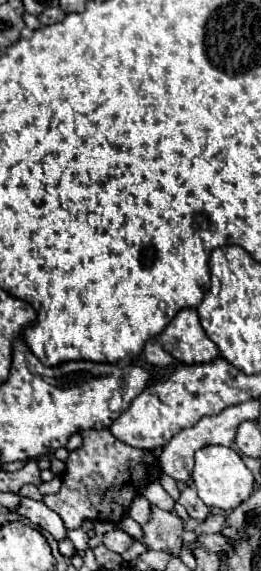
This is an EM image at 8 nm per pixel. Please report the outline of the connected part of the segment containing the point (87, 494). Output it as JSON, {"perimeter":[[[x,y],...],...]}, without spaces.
{"perimeter":[[[89,429],[81,431],[81,435],[85,443],[83,447],[71,451],[65,461],[67,469],[63,473],[61,491],[55,495],[45,495],[43,503],[63,519],[67,529],[81,527],[85,519],[117,523],[127,513],[133,497],[155,479],[155,471],[149,471],[143,465],[143,449],[121,443],[107,429]]]}

